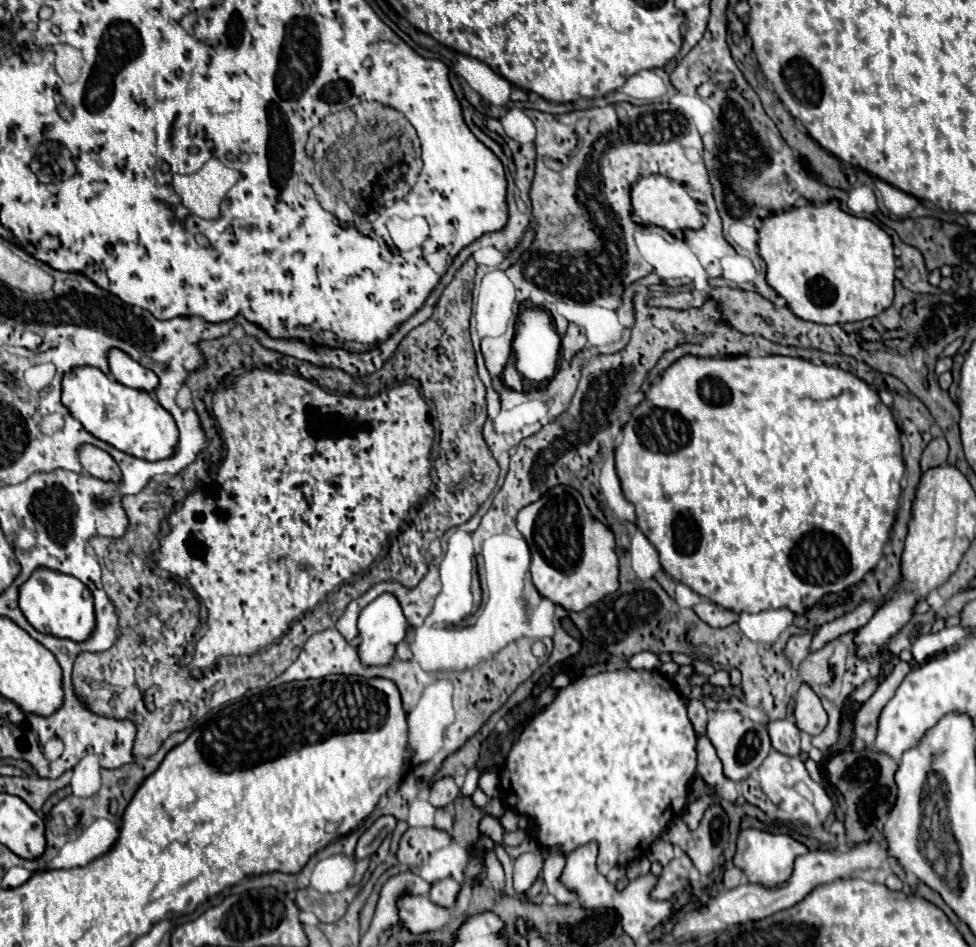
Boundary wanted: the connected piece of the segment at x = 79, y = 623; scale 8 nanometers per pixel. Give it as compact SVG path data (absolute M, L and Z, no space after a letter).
M37 568L27 582L19 588L19 608L23 610L29 624L53 636L63 636L71 640L85 640L95 628L95 610L93 610L93 594L91 590L77 578L51 570Z

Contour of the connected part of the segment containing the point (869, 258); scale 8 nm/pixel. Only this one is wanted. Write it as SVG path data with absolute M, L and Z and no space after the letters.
M839 200L791 208L771 214L759 226L759 256L767 264L767 284L787 300L789 308L803 320L817 324L845 324L877 316L891 306L895 282L895 254L891 236L867 218L857 218L841 210Z

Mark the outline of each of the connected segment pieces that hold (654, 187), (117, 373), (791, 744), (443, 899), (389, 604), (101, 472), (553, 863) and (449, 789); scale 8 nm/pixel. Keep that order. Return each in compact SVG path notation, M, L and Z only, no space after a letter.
M659 174L643 176L631 186L632 212L643 225L655 225L673 232L673 230L687 230L687 228L701 228L703 214L697 208L697 202L687 194L683 184L669 180Z
M111 348L107 358L109 358L109 366L111 366L111 376L117 382L131 386L131 388L147 390L147 392L153 392L155 384L159 384L159 378L155 376L155 372L151 372L149 368L135 362L127 352L123 352L119 348Z
M771 720L767 724L771 744L775 750L787 754L787 756L797 756L801 752L799 748L799 728L789 722L789 720Z
M443 878L433 882L433 902L439 906L453 906L459 888L461 886L453 878Z
M383 594L361 610L357 628L359 628L359 638L361 638L361 644L357 646L361 664L363 666L385 666L393 660L395 646L405 638L405 632L409 626L407 626L407 620L405 620L403 610L399 608L399 602L395 600L395 596Z
M83 444L79 448L79 460L81 460L83 470L89 472L95 478L113 480L113 482L119 482L121 480L121 472L119 472L117 462L105 450L101 450L97 446Z
M559 846L551 848L551 856L545 860L543 864L543 876L545 876L545 886L547 890L563 904L573 902L575 896L571 896L571 892L567 892L567 888L563 888L563 884L559 884L559 872L563 870L563 860L565 860L565 852Z
M439 778L431 784L431 798L429 802L435 806L435 808L443 808L443 806L449 806L459 794L459 788L455 784L453 778Z

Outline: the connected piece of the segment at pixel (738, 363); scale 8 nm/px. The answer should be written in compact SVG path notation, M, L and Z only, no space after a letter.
M687 354L675 360L661 374L661 380L651 384L645 400L635 406L631 420L623 426L621 442L615 448L615 468L621 478L625 498L635 506L639 530L657 548L661 566L671 578L737 614L763 612L769 608L789 608L795 614L803 614L829 592L843 596L845 590L861 582L883 556L901 496L899 482L903 478L903 456L899 428L891 410L881 402L879 394L869 384L839 366L813 364L803 358L775 354L725 358L701 358Z

